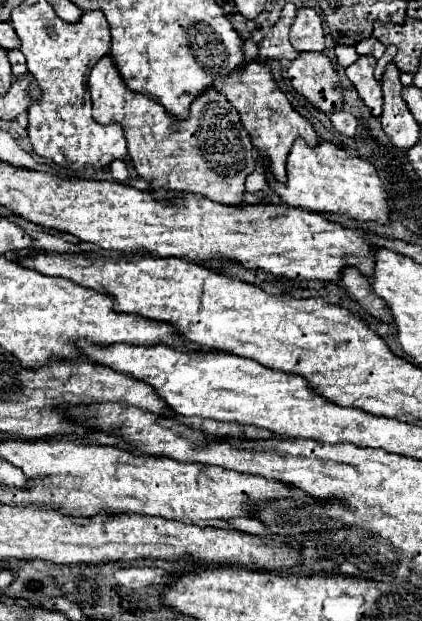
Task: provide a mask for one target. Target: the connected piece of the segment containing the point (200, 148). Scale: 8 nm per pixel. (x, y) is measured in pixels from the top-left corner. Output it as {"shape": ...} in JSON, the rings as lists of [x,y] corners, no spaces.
{"shape":[[[110,56],[100,58],[92,68],[88,90],[92,94],[94,120],[100,124],[122,124],[130,160],[144,180],[154,182],[152,190],[194,192],[220,204],[244,204],[244,180],[254,172],[256,160],[240,114],[236,114],[236,108],[228,104],[222,92],[206,88],[192,102],[190,116],[176,120],[150,96],[130,90]]]}

